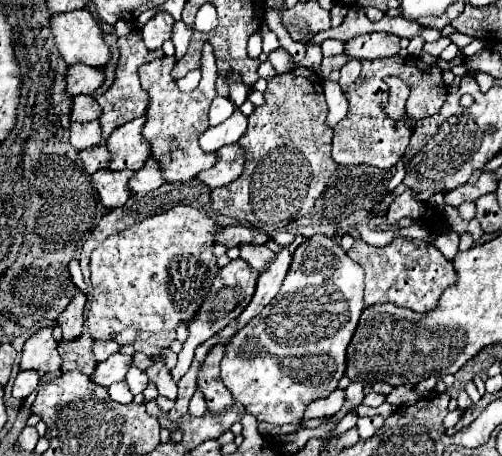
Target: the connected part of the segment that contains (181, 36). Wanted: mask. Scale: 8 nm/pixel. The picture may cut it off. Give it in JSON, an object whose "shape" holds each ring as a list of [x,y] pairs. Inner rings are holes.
{"shape":[[[181,20],[175,22],[172,32],[172,41],[175,47],[176,61],[179,61],[179,59],[182,59],[183,55],[185,55],[191,40],[192,32],[193,30],[184,26]]]}

